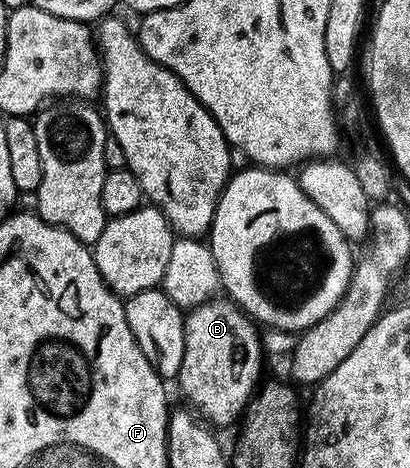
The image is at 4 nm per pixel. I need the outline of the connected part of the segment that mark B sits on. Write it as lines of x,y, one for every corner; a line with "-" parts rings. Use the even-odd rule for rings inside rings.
227,297
210,298
185,314
186,353
178,384
189,403
185,404
213,428
235,424
261,382
260,362
266,359
266,352
261,332
256,330
257,324

